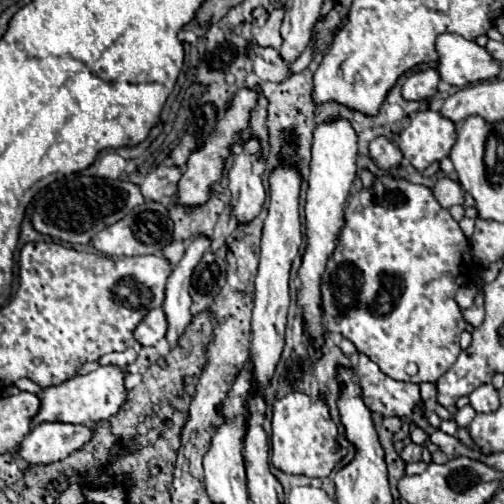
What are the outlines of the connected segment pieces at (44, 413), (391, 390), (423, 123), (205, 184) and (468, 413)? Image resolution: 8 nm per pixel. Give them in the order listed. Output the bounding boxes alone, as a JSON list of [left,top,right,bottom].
[[33,366,127,426],[357,354,421,418],[397,110,457,172],[177,88,259,208],[455,406,475,428]]

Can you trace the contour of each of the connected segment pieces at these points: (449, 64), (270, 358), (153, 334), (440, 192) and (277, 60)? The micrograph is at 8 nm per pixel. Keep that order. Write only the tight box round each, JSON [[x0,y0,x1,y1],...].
[[435,34,499,88],[251,164,303,390],[133,308,167,346],[433,176,465,208],[247,44,289,82]]

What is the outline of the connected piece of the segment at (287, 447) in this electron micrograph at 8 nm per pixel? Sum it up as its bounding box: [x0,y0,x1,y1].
[271,392,345,478]

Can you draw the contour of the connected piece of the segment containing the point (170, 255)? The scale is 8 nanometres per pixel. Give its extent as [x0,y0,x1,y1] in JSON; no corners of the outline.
[163,242,185,266]

